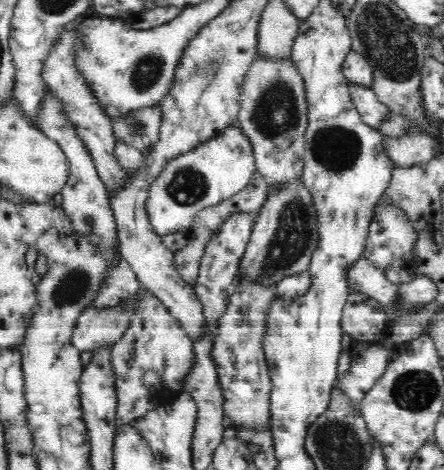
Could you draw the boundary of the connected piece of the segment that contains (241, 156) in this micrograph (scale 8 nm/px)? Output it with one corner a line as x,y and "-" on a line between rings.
238,126
226,129
223,134
218,134
218,136
214,136
214,139
210,139
194,148
194,151
186,152
184,155
169,160
147,192
145,209
154,232
161,237
171,232
188,231
193,220
204,208
208,209
218,205
222,200
228,199
230,196
234,196
236,192
246,188
256,171
255,156
253,155
251,143
241,133

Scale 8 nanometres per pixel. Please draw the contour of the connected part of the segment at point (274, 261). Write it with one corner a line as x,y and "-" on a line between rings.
302,178
269,188
266,200
255,220
245,256
241,259
235,283
246,280
276,287
278,281
286,276
298,275
309,270
314,250
318,248
319,226
318,213
312,198

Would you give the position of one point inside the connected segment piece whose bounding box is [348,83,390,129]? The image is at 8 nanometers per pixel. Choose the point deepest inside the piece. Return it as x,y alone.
373,113

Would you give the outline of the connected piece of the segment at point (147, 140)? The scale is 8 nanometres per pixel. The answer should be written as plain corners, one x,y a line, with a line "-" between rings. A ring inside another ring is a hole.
156,104
151,107
138,108
128,117
121,116
116,120
111,120
111,128
117,140
146,153
158,142
161,121
162,107

